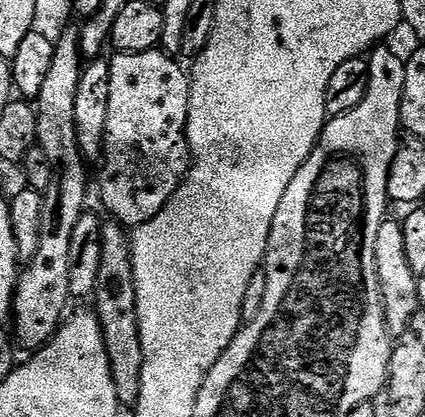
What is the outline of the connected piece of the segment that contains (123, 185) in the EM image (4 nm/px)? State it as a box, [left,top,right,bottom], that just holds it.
[100,50,192,226]

